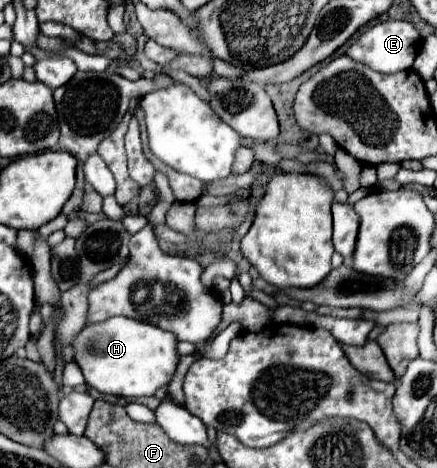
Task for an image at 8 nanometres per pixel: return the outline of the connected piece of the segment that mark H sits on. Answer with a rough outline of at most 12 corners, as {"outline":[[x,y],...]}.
{"outline":[[129,317],[71,339],[85,383],[145,397],[171,381],[173,333]]}

